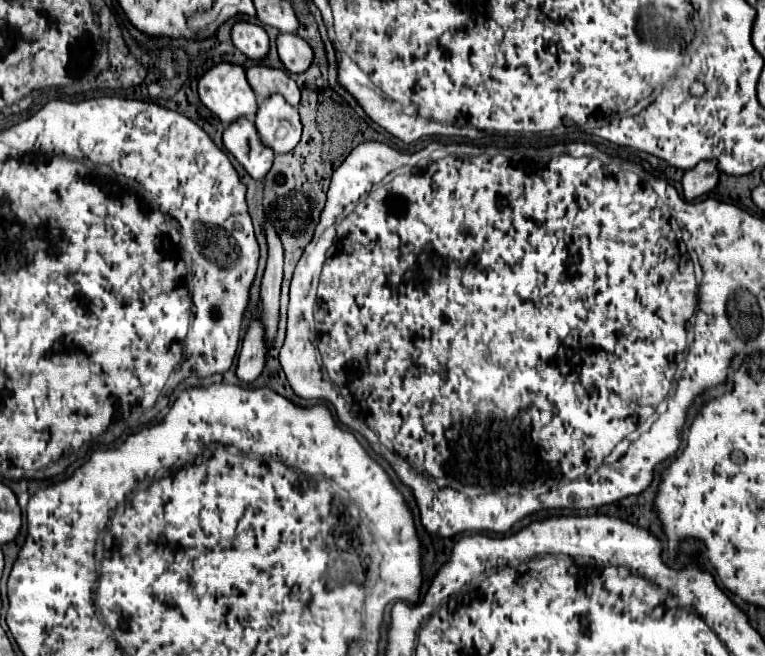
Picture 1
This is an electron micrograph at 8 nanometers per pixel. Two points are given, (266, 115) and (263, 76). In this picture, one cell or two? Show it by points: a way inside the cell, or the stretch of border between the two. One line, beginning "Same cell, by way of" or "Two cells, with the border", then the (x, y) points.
Two cells, with the border (259, 102), (262, 99), (266, 99), (267, 96), (277, 93), (284, 96), (284, 99), (289, 104), (298, 107)

